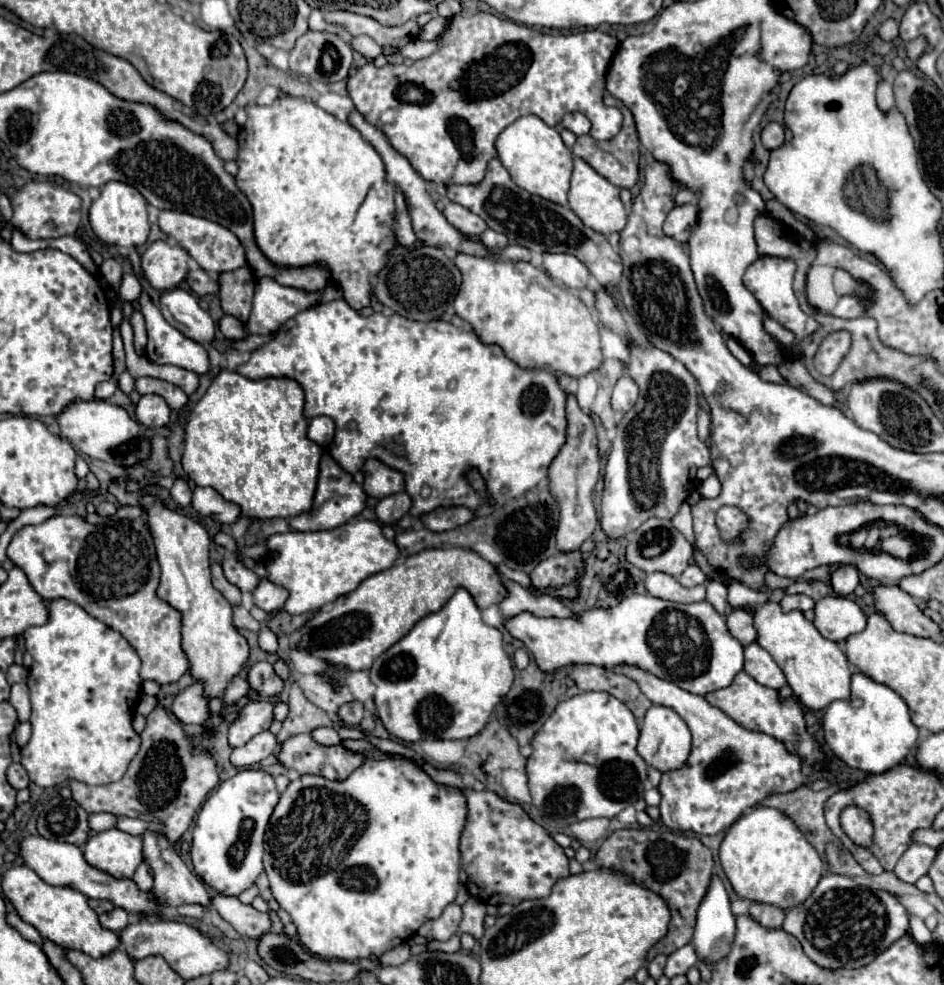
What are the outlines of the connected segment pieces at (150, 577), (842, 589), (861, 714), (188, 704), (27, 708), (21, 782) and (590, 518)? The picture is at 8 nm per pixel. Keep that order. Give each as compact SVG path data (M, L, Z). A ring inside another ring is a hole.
M55 515L45 523L21 527L7 547L7 557L19 569L23 569L29 583L43 599L47 601L69 599L83 607L91 617L119 631L141 657L139 671L141 679L151 679L159 685L167 685L179 681L181 675L189 669L187 657L181 649L181 615L155 595L155 589L159 585L159 563L155 559L153 539L145 527L145 519L139 517L135 521L107 521L101 525L91 525L79 515L71 517ZM115 571L121 571L119 577L123 577L121 585L117 587L117 593L121 593L121 603L117 605L115 605Z
M839 565L831 573L831 587L837 595L849 595L859 585L859 573L853 565Z
M855 673L851 679L851 699L859 701L855 705L851 701L835 701L825 711L823 731L825 743L829 735L829 749L843 763L865 773L885 773L897 767L915 747L919 737L917 727L911 723L907 703L893 689L875 683L863 673Z
M193 683L187 689L183 689L171 705L173 715L181 721L181 723L195 723L201 725L207 719L207 701L203 697L203 689L201 685Z
M15 683L11 687L9 703L15 707L19 721L27 721L31 715L31 701L29 701L29 687L25 683Z
M13 763L9 769L7 769L7 781L15 787L15 789L23 789L27 787L31 781L29 781L29 775L25 771L25 767L21 763Z
M567 397L567 441L561 447L559 455L549 465L549 479L551 479L551 493L561 501L561 521L557 527L557 549L559 551L573 551L579 549L581 543L591 537L597 525L597 515L593 507L593 487L599 477L599 453L595 447L595 427L593 419L585 415L575 397Z

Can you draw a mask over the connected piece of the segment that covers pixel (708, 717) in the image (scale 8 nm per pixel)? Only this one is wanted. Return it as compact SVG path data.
M615 665L613 673L637 681L639 689L655 703L677 711L693 735L693 749L687 763L661 777L661 821L673 831L693 831L697 835L717 835L735 823L745 811L755 807L767 795L787 793L807 781L801 773L801 759L789 753L783 743L765 735L747 731L723 711L709 705L703 697L693 695L679 685L659 679L653 673L635 665Z

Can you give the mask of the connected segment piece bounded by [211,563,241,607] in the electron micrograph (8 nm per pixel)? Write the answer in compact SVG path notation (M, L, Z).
M213 563L213 565L211 565L211 571L213 571L213 585L225 595L225 599L227 599L233 607L241 605L241 591L237 589L237 585L233 585L233 583L229 583L229 581L225 579L221 565L219 565L219 563Z

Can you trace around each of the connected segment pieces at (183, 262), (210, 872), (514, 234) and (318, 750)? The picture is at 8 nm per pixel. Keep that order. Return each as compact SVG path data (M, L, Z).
M155 241L149 245L149 249L141 255L141 267L155 291L169 291L177 287L187 267L187 251L179 245L171 245L167 241Z
M243 769L223 781L203 803L191 843L195 873L221 895L239 895L249 889L263 871L263 835L279 801L275 781L261 769Z
M493 159L487 167L487 173L481 183L477 185L449 185L445 193L451 201L467 207L475 215L479 215L489 229L497 233L505 233L511 243L523 245L531 251L539 253L569 253L575 255L603 287L617 287L623 273L623 261L617 251L609 245L607 237L601 233L595 233L593 229L585 227L583 221L563 205L555 205L551 201L545 201L537 195L527 193L525 189L517 187L509 171L503 167L499 159Z
M309 733L289 737L275 755L285 769L331 781L345 781L363 763L361 753L351 753L341 745L319 745Z

